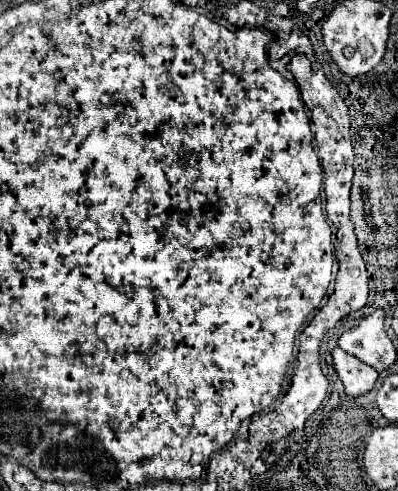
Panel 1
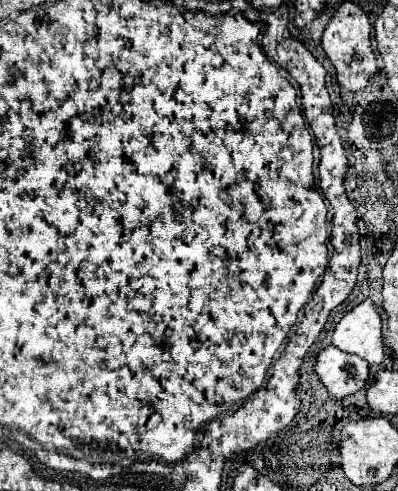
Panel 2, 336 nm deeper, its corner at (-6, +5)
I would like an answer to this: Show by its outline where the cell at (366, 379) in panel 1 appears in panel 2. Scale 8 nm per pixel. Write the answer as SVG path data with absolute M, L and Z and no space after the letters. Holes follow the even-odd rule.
M331 344L317 356L315 372L333 396L343 398L365 386L369 364L363 358L343 352Z

